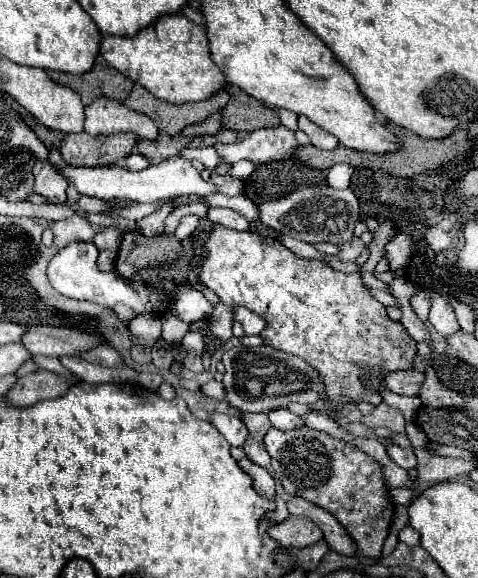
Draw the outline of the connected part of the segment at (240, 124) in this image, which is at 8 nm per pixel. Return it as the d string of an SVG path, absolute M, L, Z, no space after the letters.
M241 91L231 93L229 103L221 109L221 121L227 129L235 129L235 131L255 131L261 127L279 125L277 111L269 109L261 101Z

